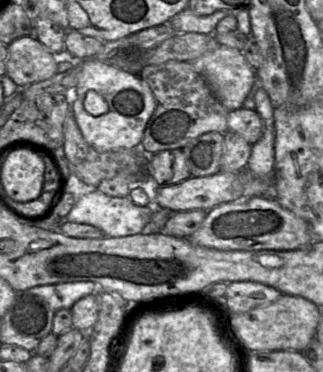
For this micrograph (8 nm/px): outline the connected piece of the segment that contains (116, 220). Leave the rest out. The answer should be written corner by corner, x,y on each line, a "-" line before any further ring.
78,188
77,200
65,220
92,225
100,229
104,237
123,237
142,233
152,214
152,205
136,205
129,197
112,197
97,188

